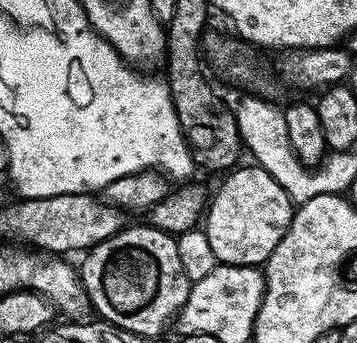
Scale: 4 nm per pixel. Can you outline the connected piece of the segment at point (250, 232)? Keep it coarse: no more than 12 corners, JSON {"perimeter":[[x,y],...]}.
{"perimeter":[[237,166],[206,207],[217,264],[259,268],[292,220],[292,198]]}

